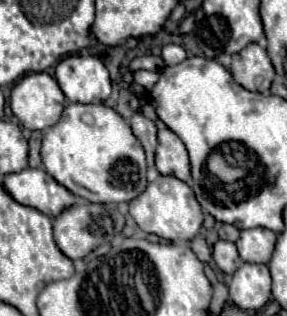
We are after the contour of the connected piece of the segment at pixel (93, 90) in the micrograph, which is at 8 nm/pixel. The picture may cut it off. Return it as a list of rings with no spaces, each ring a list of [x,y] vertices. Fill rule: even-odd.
[[[73,55],[57,65],[55,79],[73,103],[101,103],[111,97],[111,77],[107,67],[93,55]]]

